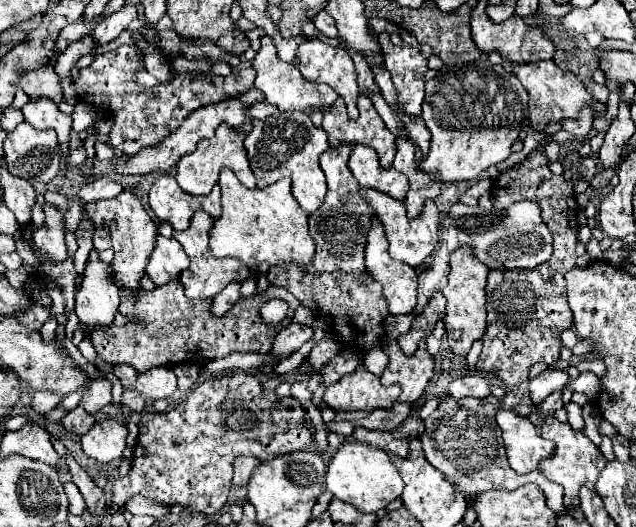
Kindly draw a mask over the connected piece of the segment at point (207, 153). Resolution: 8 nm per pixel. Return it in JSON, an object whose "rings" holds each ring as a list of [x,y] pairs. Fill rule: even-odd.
{"rings":[[[222,124],[212,138],[204,138],[202,142],[198,142],[196,150],[178,162],[176,180],[178,180],[180,188],[192,196],[208,196],[224,168],[230,168],[246,188],[256,188],[256,178],[248,166],[248,158],[246,158],[246,150],[244,150],[242,142],[244,142],[244,134]]]}

